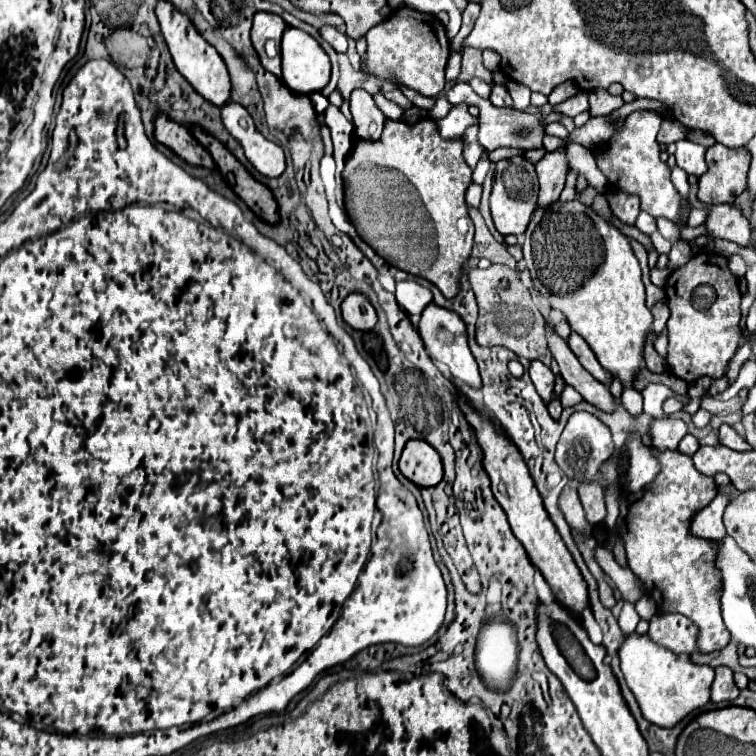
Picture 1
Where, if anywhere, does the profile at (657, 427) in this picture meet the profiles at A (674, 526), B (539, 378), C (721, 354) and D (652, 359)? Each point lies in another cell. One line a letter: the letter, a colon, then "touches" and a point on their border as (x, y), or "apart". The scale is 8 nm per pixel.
A: touches (664, 451)
B: apart
C: apart
D: apart

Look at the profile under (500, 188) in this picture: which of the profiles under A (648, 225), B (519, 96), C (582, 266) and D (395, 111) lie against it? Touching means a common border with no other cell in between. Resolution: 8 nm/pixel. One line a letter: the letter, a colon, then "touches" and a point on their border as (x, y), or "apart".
A: apart
B: apart
C: touches (529, 222)
D: apart

